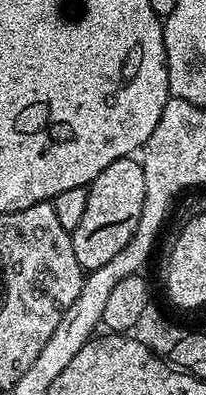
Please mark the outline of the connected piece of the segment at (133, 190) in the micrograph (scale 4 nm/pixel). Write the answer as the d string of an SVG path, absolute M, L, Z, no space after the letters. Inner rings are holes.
M135 156L113 160L113 164L105 168L105 172L101 172L92 180L87 191L89 200L85 204L81 224L77 224L77 228L70 231L73 256L77 256L77 264L84 272L101 268L101 264L109 264L109 260L113 260L113 256L117 256L117 252L121 252L121 248L125 248L125 244L133 240L137 232L137 220L141 220L141 208L145 208L145 172L142 161Z

